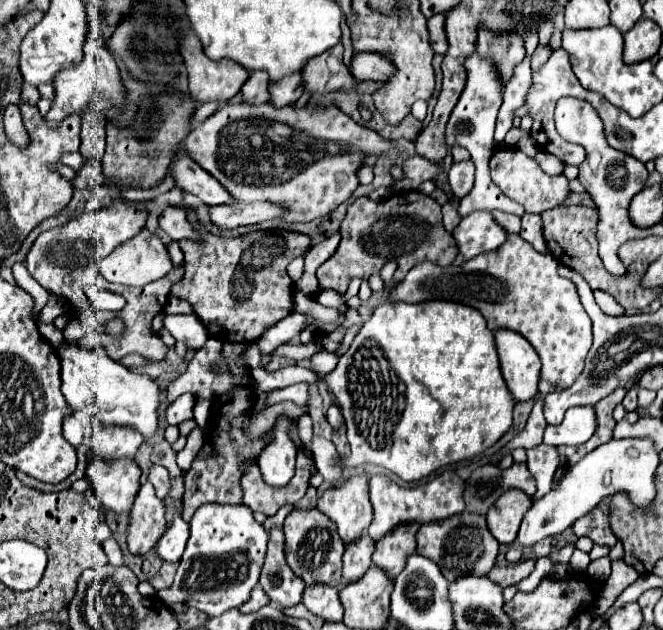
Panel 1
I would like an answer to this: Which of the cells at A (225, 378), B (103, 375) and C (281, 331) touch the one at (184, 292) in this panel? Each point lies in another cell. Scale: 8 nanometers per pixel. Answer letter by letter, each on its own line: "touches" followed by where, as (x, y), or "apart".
A: touches (216, 339)
B: apart
C: touches (272, 325)

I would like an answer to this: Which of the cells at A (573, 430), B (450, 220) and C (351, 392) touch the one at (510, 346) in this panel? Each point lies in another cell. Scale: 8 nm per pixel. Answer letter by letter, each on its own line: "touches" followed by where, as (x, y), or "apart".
A: apart
B: apart
C: touches (500, 369)

